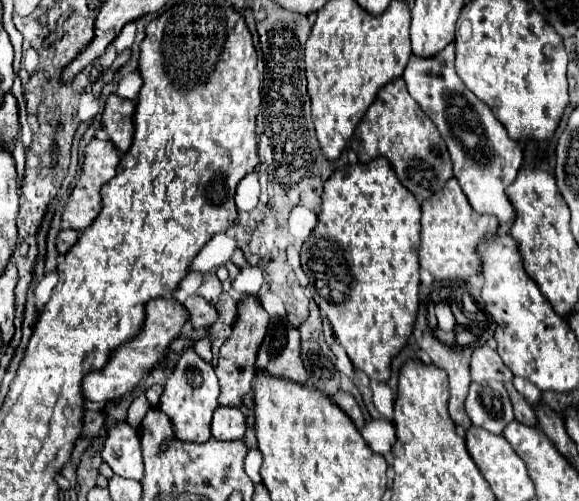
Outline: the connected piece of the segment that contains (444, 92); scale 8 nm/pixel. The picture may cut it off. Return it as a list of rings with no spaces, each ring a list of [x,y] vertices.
[[[449,44],[433,58],[411,56],[403,78],[409,94],[419,102],[421,110],[441,132],[453,160],[455,178],[459,180],[473,210],[477,214],[495,214],[501,224],[507,224],[515,218],[515,210],[507,198],[505,186],[515,182],[515,176],[523,166],[523,148],[507,136],[503,124],[493,116],[491,108],[467,90],[455,72],[453,60],[455,44]]]

